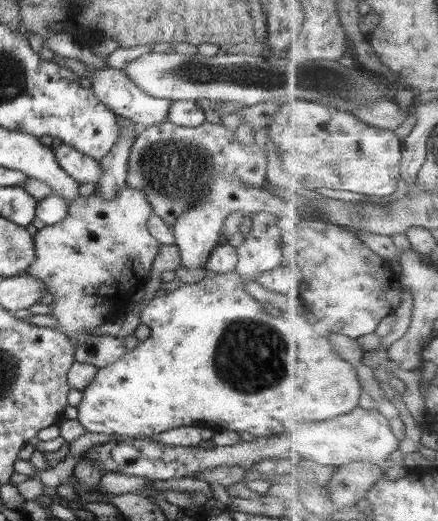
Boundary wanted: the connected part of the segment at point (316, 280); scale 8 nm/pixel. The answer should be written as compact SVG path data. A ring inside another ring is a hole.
M304 218L295 224L282 225L282 255L287 264L301 264L303 270L303 298L309 306L310 317L315 323L325 322L330 333L345 334L357 339L377 332L380 324L393 314L403 300L405 285L402 272L393 268L393 260L386 259L374 251L355 232L344 226L335 226L335 222Z

